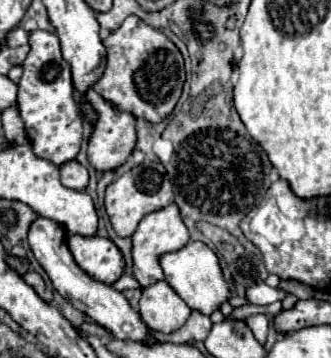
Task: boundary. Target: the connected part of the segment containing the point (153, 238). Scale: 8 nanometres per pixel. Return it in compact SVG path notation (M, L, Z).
M171 203L171 205L167 205L161 211L155 211L155 213L145 215L131 239L133 239L133 249L131 249L131 255L133 255L133 277L145 289L145 287L153 285L155 281L161 281L163 279L159 257L165 255L165 253L179 251L189 241L189 231L187 231L185 223L181 221L181 215L177 211L177 205Z

